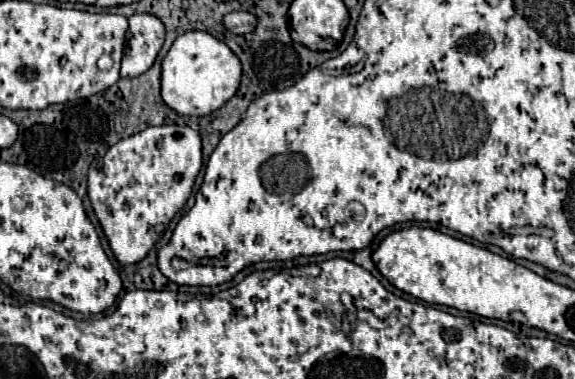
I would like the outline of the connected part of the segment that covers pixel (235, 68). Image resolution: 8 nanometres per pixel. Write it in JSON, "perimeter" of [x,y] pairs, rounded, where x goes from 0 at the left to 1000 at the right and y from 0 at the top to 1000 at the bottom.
{"perimeter":[[[329,79],[301,111],[283,158],[280,253],[283,269],[318,306],[360,306],[398,269],[419,222],[419,158],[402,127],[363,84]]]}

